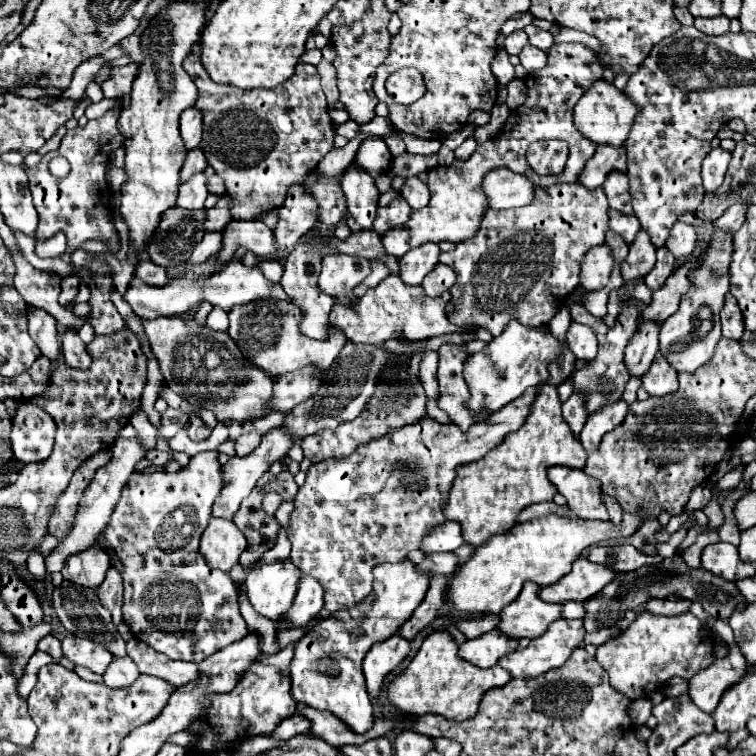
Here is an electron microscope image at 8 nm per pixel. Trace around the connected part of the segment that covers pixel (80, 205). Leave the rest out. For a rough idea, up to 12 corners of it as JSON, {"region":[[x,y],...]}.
{"region":[[120,107],[66,133],[72,171],[32,169],[36,239],[62,231],[70,255],[96,239],[120,251],[106,181],[124,147]]}

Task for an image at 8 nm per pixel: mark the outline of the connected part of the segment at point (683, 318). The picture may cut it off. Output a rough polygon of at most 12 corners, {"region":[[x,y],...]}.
{"region":[[714,231],[660,353],[694,373],[720,341],[734,245]]}

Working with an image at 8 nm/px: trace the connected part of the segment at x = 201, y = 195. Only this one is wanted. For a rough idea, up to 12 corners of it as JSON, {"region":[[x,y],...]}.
{"region":[[206,175],[180,185],[176,207],[204,209]]}

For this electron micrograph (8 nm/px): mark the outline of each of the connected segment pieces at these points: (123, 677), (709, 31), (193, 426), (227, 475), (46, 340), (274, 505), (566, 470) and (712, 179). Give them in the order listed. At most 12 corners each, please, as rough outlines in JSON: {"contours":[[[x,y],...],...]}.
{"contours":[[[114,657],[104,673],[110,687],[128,687],[138,679],[130,657]],[[724,15],[696,17],[694,27],[706,35],[724,35],[730,21]],[[196,413],[190,415],[192,441],[202,441],[210,437],[204,421]],[[274,427],[246,457],[222,467],[212,517],[232,519],[294,437]],[[26,307],[30,337],[52,363],[60,357],[56,319]],[[276,493],[264,495],[264,511],[274,515],[282,499]],[[550,467],[548,479],[580,519],[608,521],[602,485],[582,469]],[[712,149],[702,163],[702,185],[716,191],[726,175],[730,153]]]}

